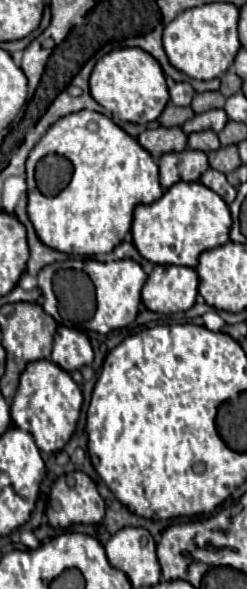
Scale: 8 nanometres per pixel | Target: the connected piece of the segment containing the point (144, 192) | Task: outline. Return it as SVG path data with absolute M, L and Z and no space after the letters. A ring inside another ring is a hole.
M76 111L56 121L30 151L26 164L28 215L44 245L70 255L110 253L130 231L132 211L142 201L162 197L154 157L112 119L96 111ZM48 153L64 155L74 165L72 181L54 197L40 193L35 180L37 163Z

